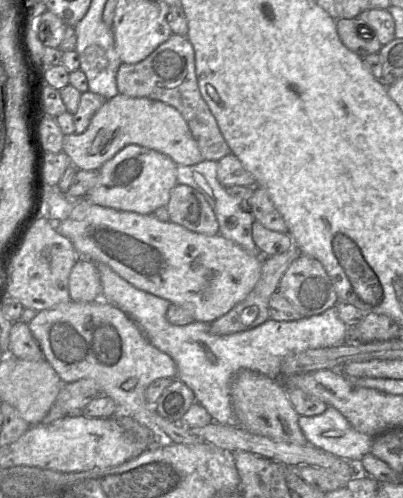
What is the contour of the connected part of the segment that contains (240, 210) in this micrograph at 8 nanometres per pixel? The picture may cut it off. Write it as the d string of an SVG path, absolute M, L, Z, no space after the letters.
M203 160L197 164L187 166L177 165L177 181L179 184L188 185L204 195L217 217L220 235L239 245L248 253L261 256L252 238L252 225L255 217L248 210L248 206L242 205L219 182L217 179L217 168L218 162L214 160Z

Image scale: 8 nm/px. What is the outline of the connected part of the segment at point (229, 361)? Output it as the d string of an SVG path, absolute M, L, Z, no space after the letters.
M95 263L95 265L99 271L103 288L103 299L101 300L115 305L126 313L153 346L173 359L177 366L177 379L193 391L196 403L204 407L213 422L217 424L238 425L231 402L231 383L234 376L240 371L249 370L273 379L281 379L281 366L288 357L309 349L338 347L348 342L348 326L339 318L335 306L320 315L296 321L278 322L268 319L255 328L229 335L214 335L209 330L210 324L203 322L194 321L185 326L173 325L166 318L167 310L171 305L169 301L137 289L104 263Z

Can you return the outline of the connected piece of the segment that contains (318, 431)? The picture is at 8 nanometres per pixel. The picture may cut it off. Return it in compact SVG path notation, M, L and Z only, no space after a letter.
M327 406L326 411L321 415L299 416L298 424L309 445L336 457L351 462L360 462L366 454L371 452L374 438L354 429L347 418L332 406Z

